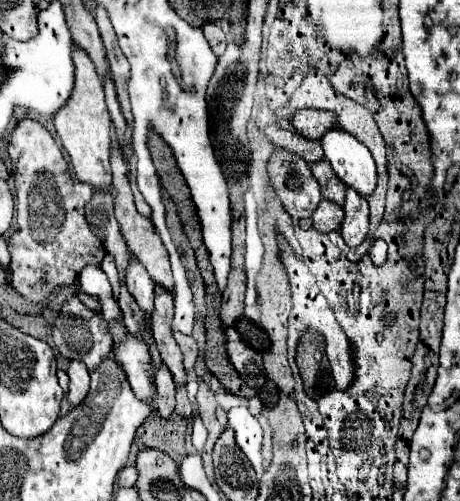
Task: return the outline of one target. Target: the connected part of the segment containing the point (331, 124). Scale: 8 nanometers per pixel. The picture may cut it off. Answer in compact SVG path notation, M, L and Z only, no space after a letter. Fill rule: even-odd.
M304 109L304 111L296 111L294 113L292 125L306 139L320 141L320 137L324 133L328 133L328 129L334 129L338 125L338 121L336 121L336 115L334 113L318 111L318 109Z

